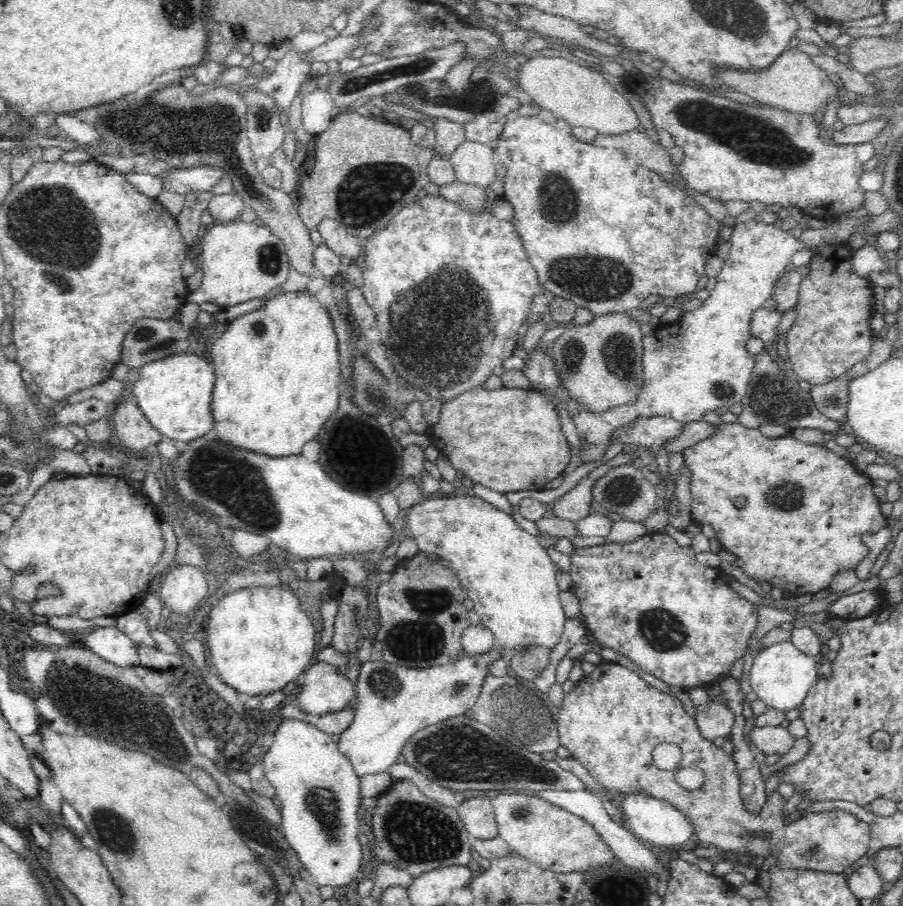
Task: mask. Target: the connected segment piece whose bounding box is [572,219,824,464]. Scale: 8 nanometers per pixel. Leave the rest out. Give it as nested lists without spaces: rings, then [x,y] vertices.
[[[752,219],[734,225],[728,259],[724,261],[722,270],[718,273],[716,288],[706,294],[702,305],[684,316],[680,315],[672,324],[660,323],[651,334],[643,335],[642,385],[638,400],[612,408],[608,412],[600,412],[600,414],[578,411],[572,417],[579,436],[589,444],[581,456],[581,462],[588,464],[588,462],[600,460],[608,449],[608,440],[612,438],[612,434],[620,426],[624,426],[626,422],[638,416],[669,416],[674,420],[689,423],[702,421],[704,412],[708,410],[722,412],[733,404],[741,402],[745,397],[746,388],[748,388],[748,382],[752,378],[752,370],[756,364],[756,355],[746,349],[746,342],[752,336],[750,323],[754,310],[769,304],[774,284],[791,267],[791,258],[795,252],[804,249],[817,252],[817,248],[823,246],[824,244],[807,248],[800,239],[794,237],[789,231],[780,229],[780,226],[774,223],[762,224]]]

